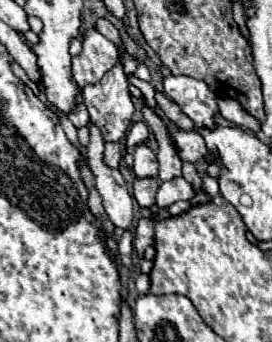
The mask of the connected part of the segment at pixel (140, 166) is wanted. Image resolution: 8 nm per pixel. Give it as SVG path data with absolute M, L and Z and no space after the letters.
M138 145L134 151L134 173L136 177L156 177L158 175L158 161L156 153L146 147Z

